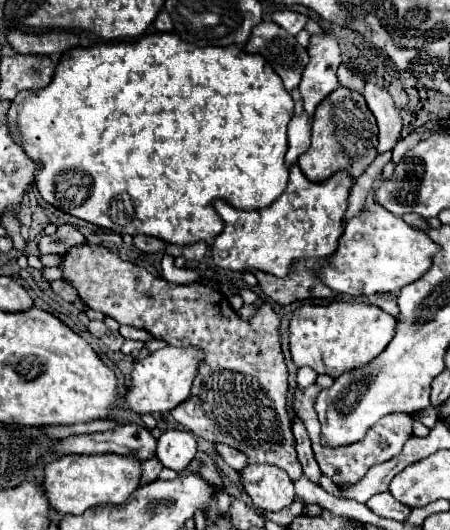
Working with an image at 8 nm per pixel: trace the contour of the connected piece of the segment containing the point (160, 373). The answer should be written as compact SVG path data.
M166 346L162 350L152 352L144 360L136 362L132 370L132 384L128 388L128 408L138 414L154 414L154 412L170 412L178 404L190 398L190 388L194 384L194 376L202 364L204 352L198 346Z

